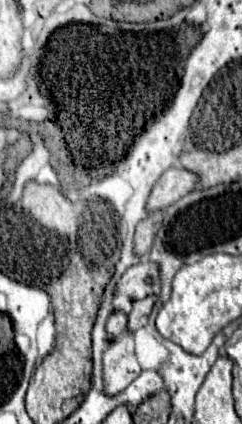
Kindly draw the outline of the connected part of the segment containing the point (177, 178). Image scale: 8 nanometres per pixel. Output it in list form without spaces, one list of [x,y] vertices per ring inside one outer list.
[[[172,167],[172,169],[164,171],[160,175],[160,179],[156,181],[156,185],[152,187],[146,209],[150,213],[166,209],[172,203],[176,203],[178,199],[182,199],[184,195],[188,195],[194,189],[194,185],[198,185],[196,173],[190,173],[182,167]]]

